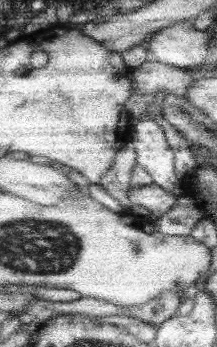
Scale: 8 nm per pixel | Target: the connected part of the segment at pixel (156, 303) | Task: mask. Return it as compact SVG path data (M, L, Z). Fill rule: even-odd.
M168 291L164 293L162 297L158 299L152 299L148 301L146 305L138 305L138 307L120 307L120 305L114 305L114 303L108 303L108 301L102 301L102 299L90 299L90 297L80 297L80 301L72 301L72 305L68 303L52 303L52 301L40 301L40 299L34 299L32 307L28 309L28 313L32 315L32 319L38 319L42 325L58 315L64 315L64 313L72 313L72 315L82 315L82 317L92 317L92 319L110 319L110 317L116 317L116 315L128 315L128 317L134 317L134 319L140 319L148 325L152 325L154 329L160 329L162 323L166 323L168 319L176 317L178 315L178 307L184 303L184 297L180 297L176 291Z

